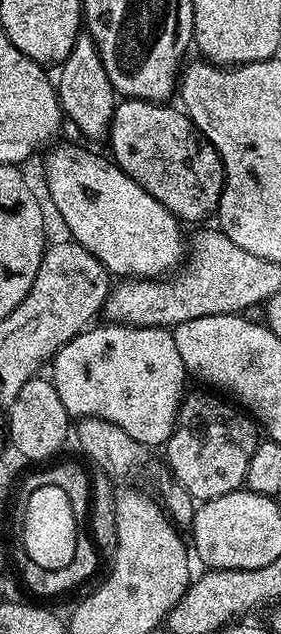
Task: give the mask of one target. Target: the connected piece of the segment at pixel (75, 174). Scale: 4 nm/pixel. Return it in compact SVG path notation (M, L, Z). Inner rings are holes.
M82 144L58 145L51 145L48 150L46 190L70 233L67 235L88 248L106 271L119 279L169 275L184 258L184 226L179 218L140 188L105 153L85 150L78 146Z

